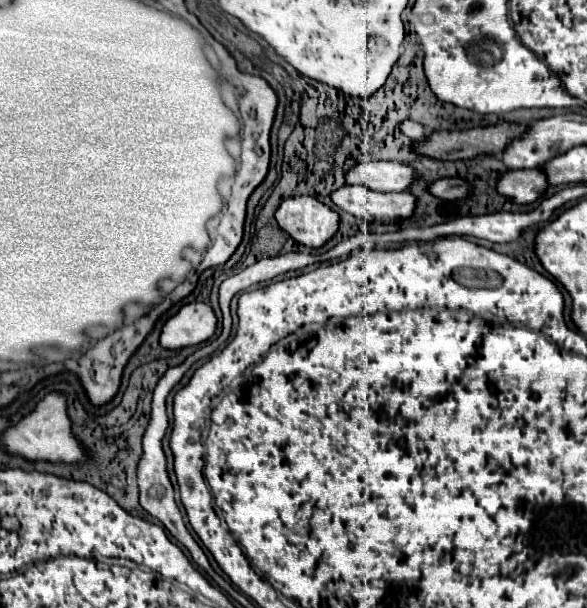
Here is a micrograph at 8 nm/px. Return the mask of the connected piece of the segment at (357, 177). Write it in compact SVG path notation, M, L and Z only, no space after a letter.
M404 162L358 164L346 174L346 184L362 184L370 190L404 192L418 180L418 172Z

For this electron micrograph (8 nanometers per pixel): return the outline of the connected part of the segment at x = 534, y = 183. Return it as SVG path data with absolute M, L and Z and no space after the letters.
M508 170L498 180L498 192L516 204L536 202L546 188L548 180L542 170Z

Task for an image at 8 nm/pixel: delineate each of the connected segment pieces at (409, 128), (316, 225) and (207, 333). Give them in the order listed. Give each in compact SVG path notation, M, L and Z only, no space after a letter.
M412 120L402 122L402 132L404 132L408 138L412 138L414 142L424 142L424 140L430 136L422 124L412 122Z
M312 196L286 198L276 210L278 226L298 244L308 248L324 246L340 230L340 216Z
M192 302L182 306L180 312L164 324L160 344L170 350L196 346L212 338L214 330L216 330L216 314L210 308L210 304Z

